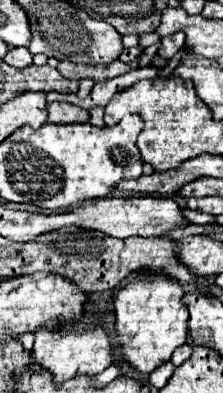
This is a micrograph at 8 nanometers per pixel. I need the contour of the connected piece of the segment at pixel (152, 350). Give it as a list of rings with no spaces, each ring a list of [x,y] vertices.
[[[136,273],[132,281],[118,291],[114,301],[116,333],[122,357],[136,371],[150,375],[160,365],[168,363],[172,353],[188,339],[188,309],[182,303],[184,287],[166,275]]]

